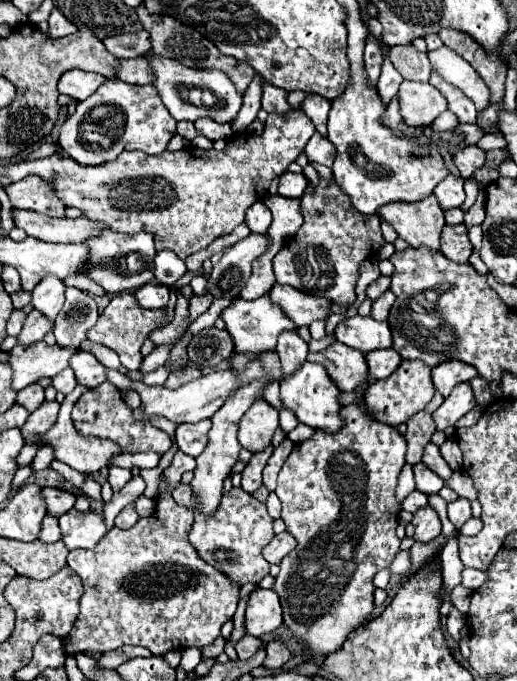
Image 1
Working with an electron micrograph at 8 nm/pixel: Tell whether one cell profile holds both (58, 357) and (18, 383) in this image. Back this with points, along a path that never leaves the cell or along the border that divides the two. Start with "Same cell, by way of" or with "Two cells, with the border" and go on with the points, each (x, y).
Same cell, by way of (36, 364)

